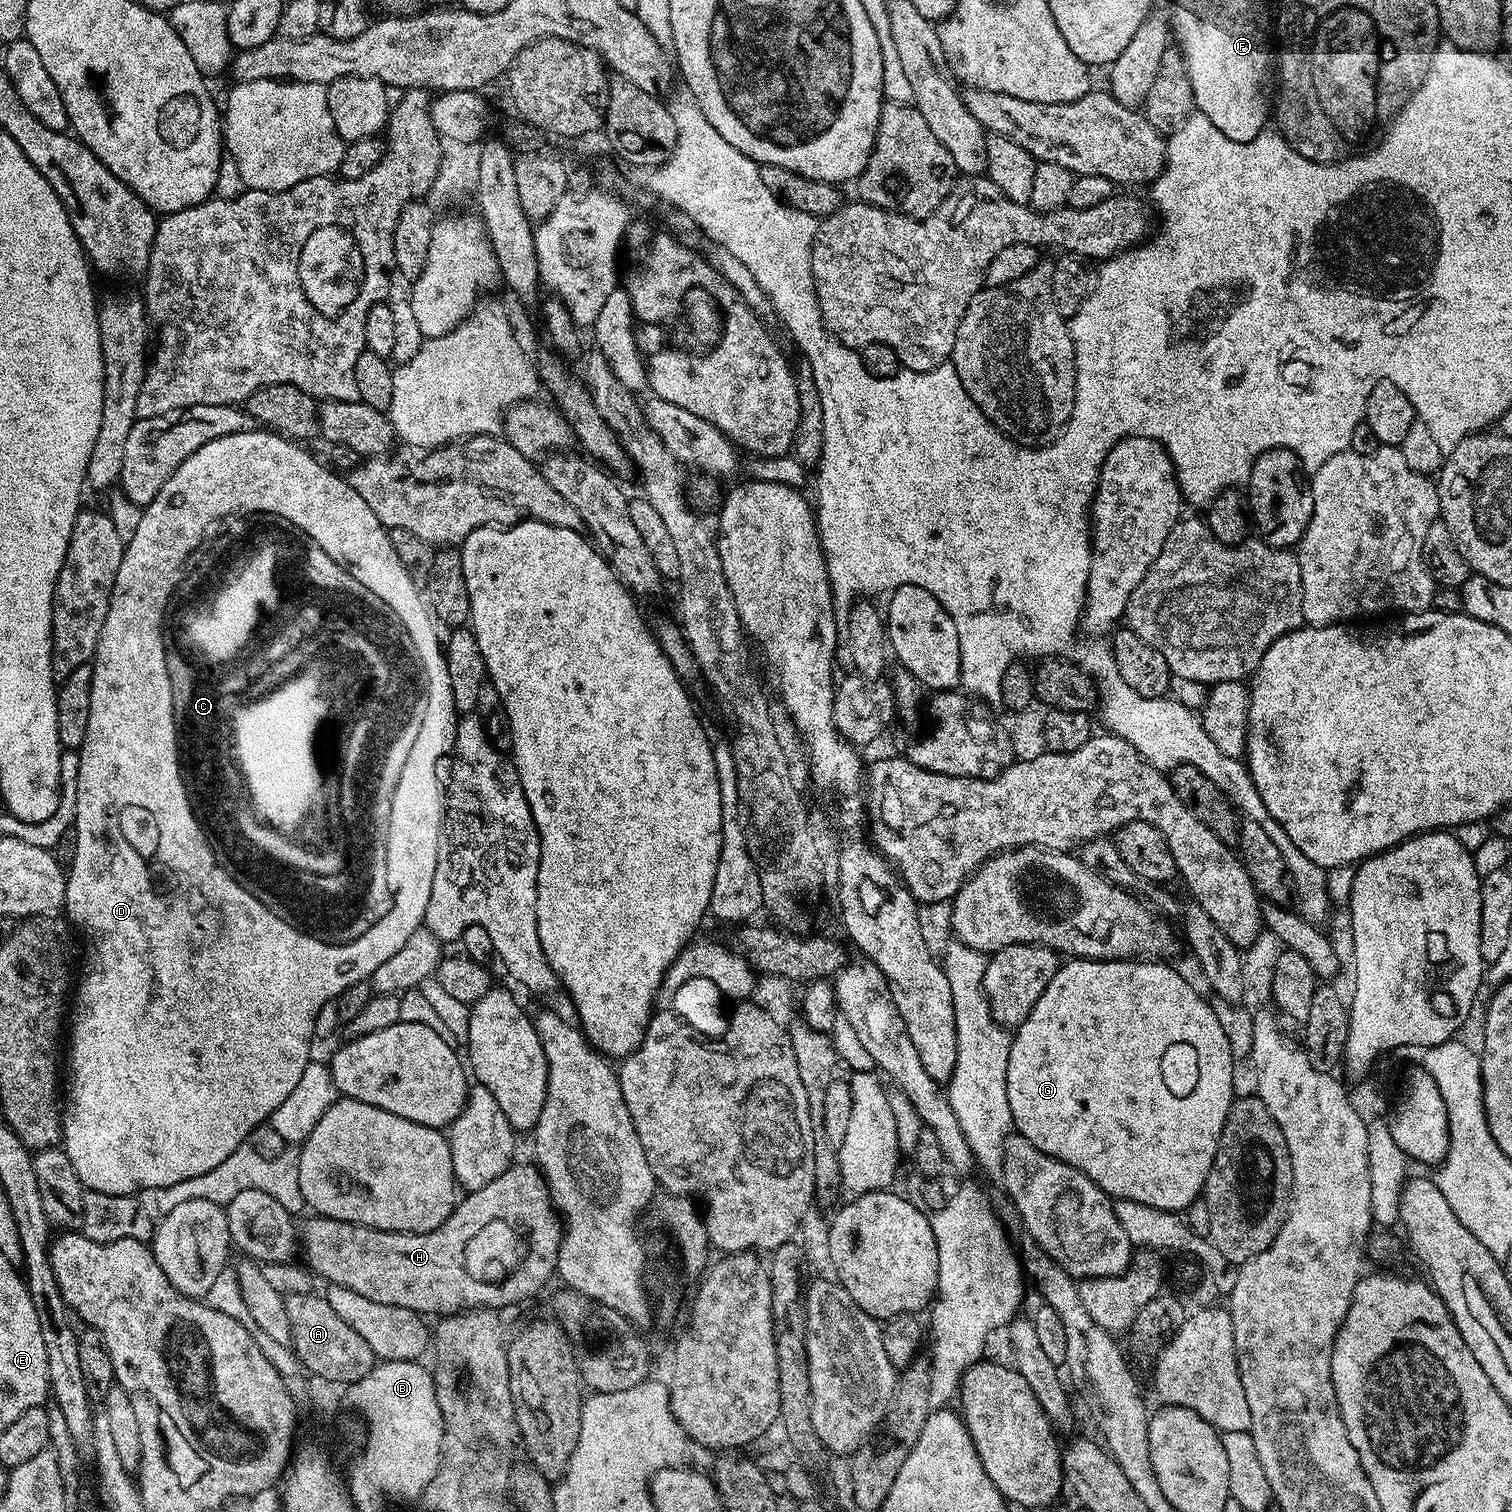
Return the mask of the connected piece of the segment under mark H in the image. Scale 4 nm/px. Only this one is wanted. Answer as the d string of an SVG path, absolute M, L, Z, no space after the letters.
M532 1162L528 1165L513 1163L501 1176L494 1178L494 1182L482 1186L482 1190L467 1193L446 1222L429 1232L383 1232L329 1216L313 1215L311 1219L302 1224L298 1240L307 1267L319 1279L321 1276L328 1284L346 1286L372 1302L419 1312L425 1318L451 1316L465 1308L505 1310L542 1291L544 1283L557 1275L562 1217L552 1203L544 1173Z

